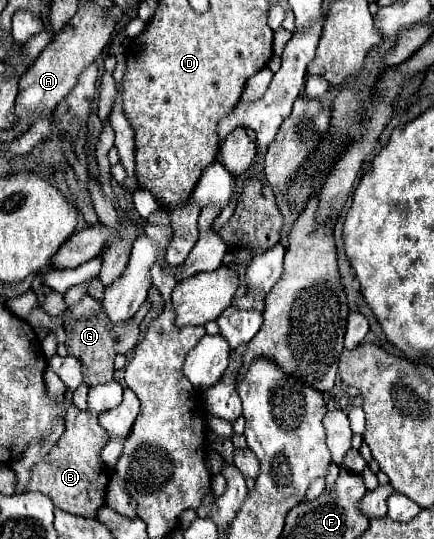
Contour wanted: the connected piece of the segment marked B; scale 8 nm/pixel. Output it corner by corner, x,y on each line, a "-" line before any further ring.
71,405
65,411
65,433
49,451
49,457
33,467
27,491
41,491
49,495
55,507
71,515
97,519
99,509
105,505
109,485
109,469
101,459
101,449
107,441
109,435
101,429
97,413
79,411
75,405

